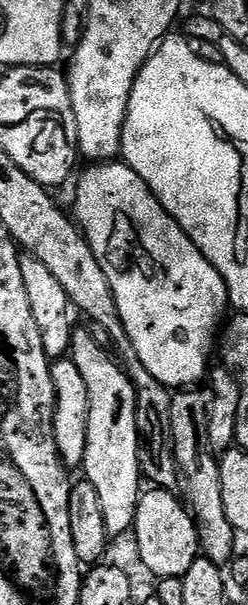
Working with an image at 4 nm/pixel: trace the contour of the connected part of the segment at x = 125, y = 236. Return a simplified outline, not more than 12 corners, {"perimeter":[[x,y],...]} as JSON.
{"perimeter":[[124,161],[73,218],[144,369],[207,378],[224,277]]}

